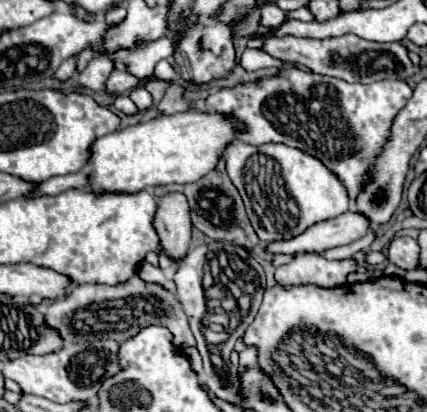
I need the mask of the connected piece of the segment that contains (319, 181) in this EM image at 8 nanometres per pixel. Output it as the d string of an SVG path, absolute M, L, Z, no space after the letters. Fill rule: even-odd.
M234 140L224 152L224 160L226 170L244 200L248 218L258 238L266 244L296 238L316 222L336 218L350 206L342 182L320 160L298 152L296 148L284 144L252 146Z

